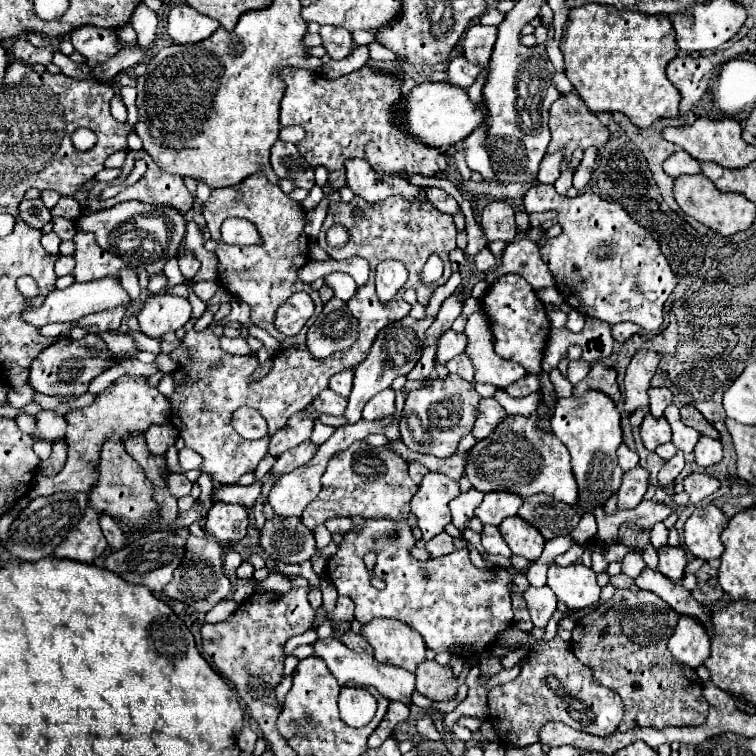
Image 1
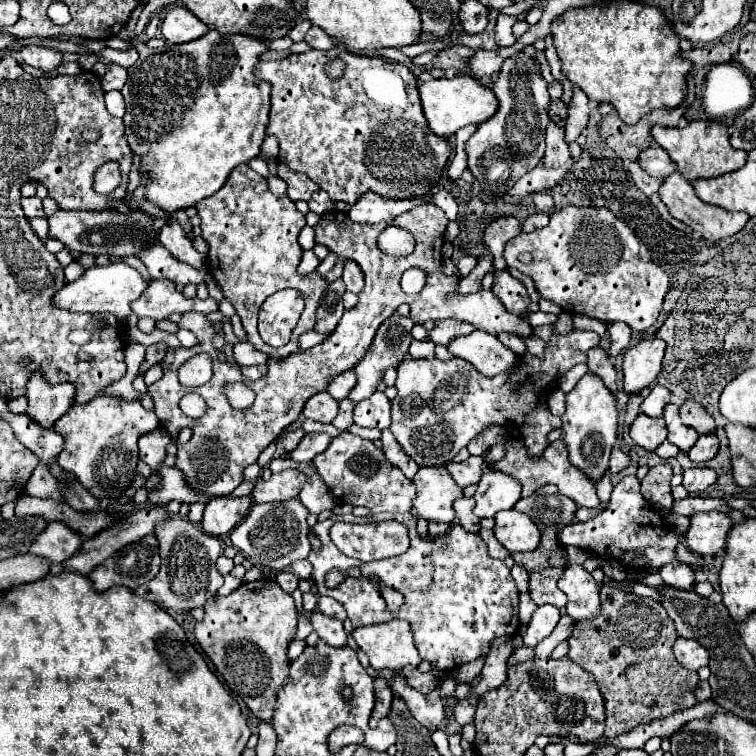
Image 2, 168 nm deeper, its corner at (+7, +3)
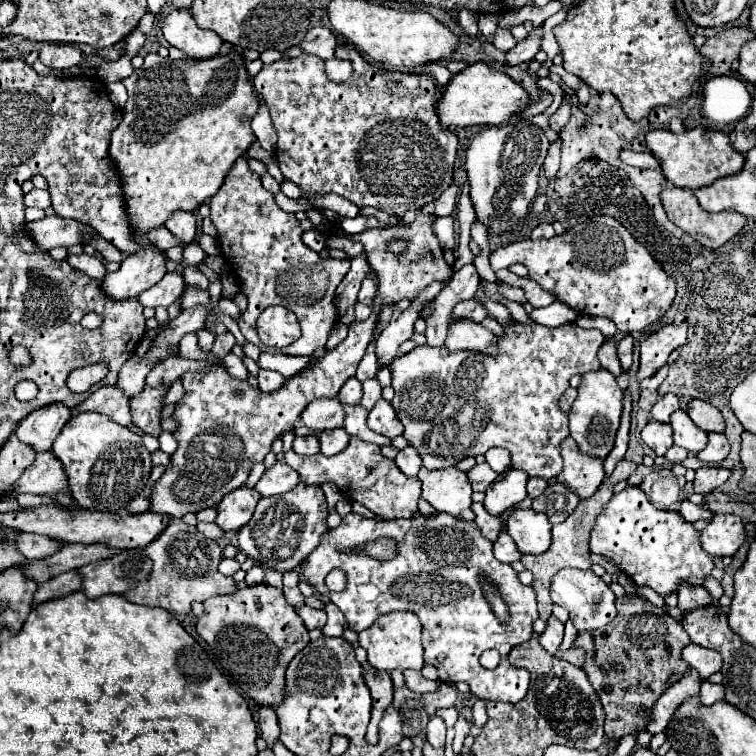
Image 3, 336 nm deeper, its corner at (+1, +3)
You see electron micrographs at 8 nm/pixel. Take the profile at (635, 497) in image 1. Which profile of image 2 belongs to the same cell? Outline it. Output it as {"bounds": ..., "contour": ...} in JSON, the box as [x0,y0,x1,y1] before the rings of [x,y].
{"bounds":[559,475,681,571],"contour":[[[627,475],[621,479],[621,483],[615,485],[607,509],[597,515],[591,521],[575,521],[573,525],[567,525],[561,529],[559,539],[563,545],[573,545],[585,551],[593,551],[599,557],[605,559],[619,559],[627,569],[643,571],[643,569],[661,569],[667,563],[673,563],[675,549],[681,543],[679,535],[673,533],[661,520],[658,511],[643,499],[639,491],[639,479],[633,475]]]}

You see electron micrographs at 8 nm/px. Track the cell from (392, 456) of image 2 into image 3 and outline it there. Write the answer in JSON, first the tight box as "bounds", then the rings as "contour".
{"bounds":[395,445,421,477],"contour":[[[409,445],[405,449],[399,449],[399,453],[395,457],[395,463],[407,477],[415,477],[419,473],[419,469],[421,469],[419,453],[415,453],[415,449],[409,447]]]}

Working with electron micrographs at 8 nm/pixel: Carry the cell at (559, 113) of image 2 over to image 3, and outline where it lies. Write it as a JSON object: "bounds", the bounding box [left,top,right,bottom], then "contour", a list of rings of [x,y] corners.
{"bounds":[543,137,562,179],"contour":[[[560,137],[557,139],[557,141],[553,141],[553,143],[551,143],[551,147],[549,147],[549,153],[547,153],[547,157],[545,157],[545,165],[543,165],[543,171],[545,171],[547,179],[553,179],[555,171],[559,169],[561,143],[562,141]]]}

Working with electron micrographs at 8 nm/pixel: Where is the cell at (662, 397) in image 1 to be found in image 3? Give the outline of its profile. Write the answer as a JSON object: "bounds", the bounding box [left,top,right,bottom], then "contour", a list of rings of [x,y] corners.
{"bounds":[651,393,679,423],"contour":[[[667,393],[667,395],[659,397],[659,401],[653,405],[651,417],[653,417],[655,421],[659,421],[659,423],[669,423],[669,415],[671,415],[673,411],[677,411],[677,409],[679,409],[679,399],[677,399],[677,395]]]}

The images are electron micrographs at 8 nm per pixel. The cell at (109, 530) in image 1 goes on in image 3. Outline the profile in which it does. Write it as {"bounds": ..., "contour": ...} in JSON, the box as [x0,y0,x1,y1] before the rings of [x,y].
{"bounds":[11,449,71,497],"contour":[[[49,449],[45,453],[37,453],[35,461],[31,463],[31,467],[25,469],[23,477],[15,483],[11,493],[39,493],[55,497],[55,493],[71,493],[71,489],[67,485],[67,473],[61,461]]]}

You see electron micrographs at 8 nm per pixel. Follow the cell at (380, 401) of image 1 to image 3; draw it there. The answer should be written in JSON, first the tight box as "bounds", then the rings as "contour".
{"bounds":[367,399,403,437],"contour":[[[379,399],[377,405],[369,411],[367,425],[369,425],[371,431],[381,433],[385,437],[395,437],[395,435],[401,435],[403,433],[401,421],[397,419],[391,403],[385,401],[385,399]]]}

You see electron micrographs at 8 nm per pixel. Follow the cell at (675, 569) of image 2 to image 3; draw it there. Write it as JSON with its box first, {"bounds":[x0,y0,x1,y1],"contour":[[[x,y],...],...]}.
{"bounds":[677,585,711,611],"contour":[[[679,585],[677,595],[679,595],[679,609],[681,611],[697,609],[697,607],[703,607],[703,605],[711,603],[709,591],[701,585]]]}

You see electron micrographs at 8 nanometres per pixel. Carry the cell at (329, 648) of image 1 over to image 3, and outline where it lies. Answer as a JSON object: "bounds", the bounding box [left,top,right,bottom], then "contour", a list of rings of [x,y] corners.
{"bounds":[427,715,447,747],"contour":[[[439,715],[429,717],[429,723],[427,723],[427,741],[433,747],[445,747],[445,731],[447,731],[447,725],[445,725],[445,721]]]}

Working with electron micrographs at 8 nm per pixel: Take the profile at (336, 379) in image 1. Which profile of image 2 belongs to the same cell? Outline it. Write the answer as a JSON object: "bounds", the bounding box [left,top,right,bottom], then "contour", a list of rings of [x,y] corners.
{"bounds":[327,371,357,401],"contour":[[[345,371],[345,373],[337,375],[337,377],[329,383],[329,389],[327,389],[327,391],[329,391],[337,401],[341,401],[341,399],[345,399],[345,397],[351,393],[351,389],[355,387],[355,383],[357,383],[355,373],[353,373],[353,371]]]}

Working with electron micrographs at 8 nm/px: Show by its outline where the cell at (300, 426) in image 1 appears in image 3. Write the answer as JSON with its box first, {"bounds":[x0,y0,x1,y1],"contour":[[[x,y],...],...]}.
{"bounds":[293,435,319,455],"contour":[[[315,435],[295,437],[293,451],[299,455],[315,455],[315,453],[319,453],[319,439]]]}

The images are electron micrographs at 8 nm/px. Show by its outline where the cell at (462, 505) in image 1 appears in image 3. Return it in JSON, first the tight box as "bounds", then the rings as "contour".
{"bounds":[471,503,501,541],"contour":[[[473,503],[471,509],[473,509],[473,513],[475,513],[475,523],[477,523],[477,527],[481,529],[481,535],[487,537],[489,541],[495,541],[497,535],[499,535],[499,531],[501,531],[501,519],[489,515],[489,513],[485,511],[483,503]]]}

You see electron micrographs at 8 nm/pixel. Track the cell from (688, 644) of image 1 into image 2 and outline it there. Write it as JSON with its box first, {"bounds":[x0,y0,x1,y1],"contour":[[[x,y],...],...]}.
{"bounds":[675,637,709,671],"contour":[[[679,637],[675,641],[675,659],[679,665],[683,665],[685,669],[691,669],[691,671],[699,671],[701,667],[705,667],[709,663],[709,653],[693,639],[683,639]]]}

